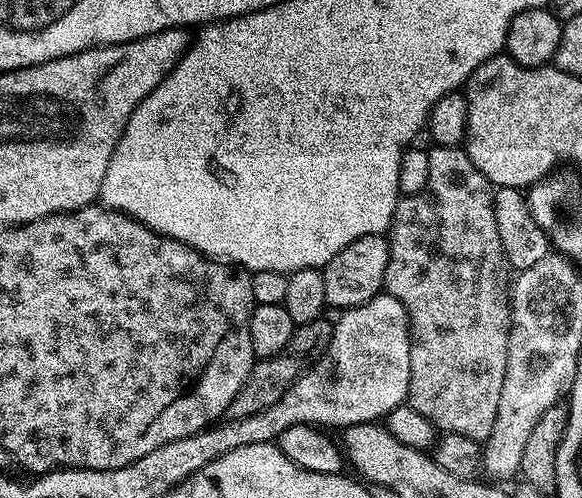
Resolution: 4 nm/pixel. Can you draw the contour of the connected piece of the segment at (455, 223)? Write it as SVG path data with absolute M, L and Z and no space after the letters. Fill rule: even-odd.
M438 145L428 150L429 174L425 189L421 193L410 193L402 196L393 212L393 222L387 230L389 242L389 262L385 272L384 292L389 293L399 303L403 303L405 314L409 320L409 355L411 359L411 375L409 376L409 396L407 404L423 419L427 419L438 430L455 435L467 435L467 439L484 443L491 435L491 427L495 423L495 411L499 407L499 391L503 391L503 375L507 375L507 339L509 338L509 315L507 301L501 298L501 289L497 286L497 272L503 266L503 254L499 243L499 227L495 227L495 207L493 206L494 186L481 174L479 167L471 163L464 148L452 145Z

